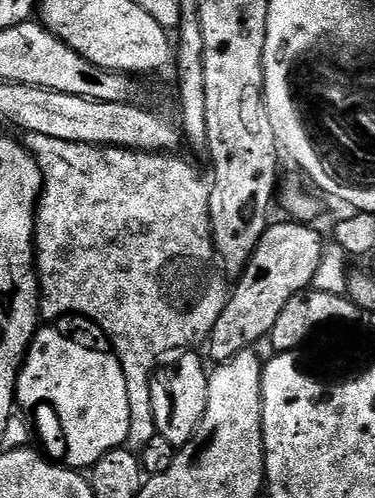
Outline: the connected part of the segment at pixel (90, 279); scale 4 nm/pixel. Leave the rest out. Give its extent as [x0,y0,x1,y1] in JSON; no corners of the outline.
[23,133,227,443]

